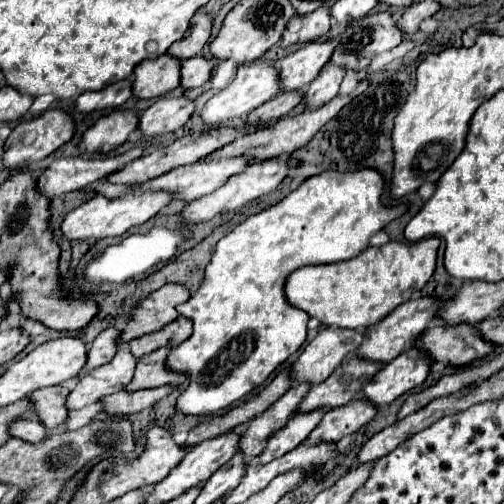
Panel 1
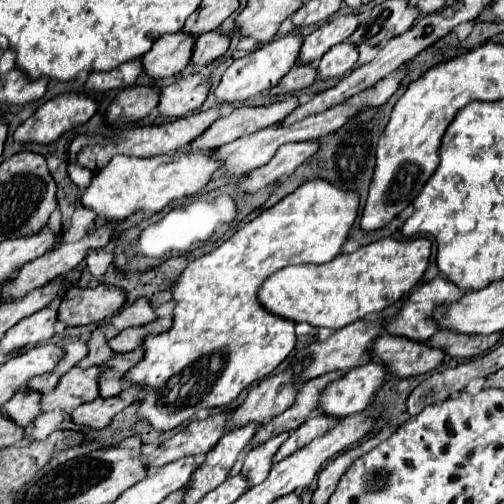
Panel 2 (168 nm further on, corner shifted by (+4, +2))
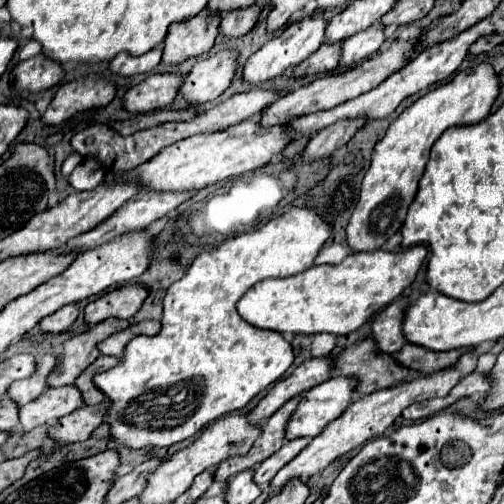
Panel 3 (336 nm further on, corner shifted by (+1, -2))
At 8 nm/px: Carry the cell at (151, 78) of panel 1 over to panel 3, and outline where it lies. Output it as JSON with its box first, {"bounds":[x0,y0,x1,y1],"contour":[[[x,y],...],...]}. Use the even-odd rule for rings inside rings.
{"bounds":[162,9,220,65],"contour":[[[208,9],[200,11],[188,21],[174,23],[164,39],[162,63],[180,65],[190,57],[200,57],[210,51],[218,37],[220,15],[212,15]]]}

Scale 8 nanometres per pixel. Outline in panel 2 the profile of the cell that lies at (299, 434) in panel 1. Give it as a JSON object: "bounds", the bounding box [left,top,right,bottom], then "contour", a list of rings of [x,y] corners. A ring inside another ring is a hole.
{"bounds":[241,433,289,487],"contour":[[[281,433],[273,439],[269,439],[267,443],[251,449],[247,455],[245,455],[245,463],[243,463],[243,469],[241,469],[241,475],[247,479],[249,487],[255,487],[259,483],[263,483],[263,479],[267,477],[267,473],[271,471],[271,457],[275,453],[275,449],[287,439],[289,435]]]}

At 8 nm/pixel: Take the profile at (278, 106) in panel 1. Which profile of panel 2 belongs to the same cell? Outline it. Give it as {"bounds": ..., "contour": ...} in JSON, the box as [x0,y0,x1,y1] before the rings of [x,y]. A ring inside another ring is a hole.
{"bounds":[269,65,317,97],"contour":[[[295,65],[271,91],[269,95],[271,97],[283,97],[283,95],[289,95],[289,93],[297,93],[309,85],[313,85],[317,77],[317,69],[309,65]]]}

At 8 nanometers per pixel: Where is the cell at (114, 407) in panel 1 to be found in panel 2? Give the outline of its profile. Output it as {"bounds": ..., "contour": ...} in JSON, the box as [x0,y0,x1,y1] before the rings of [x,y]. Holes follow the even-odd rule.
{"bounds":[71,385,141,429],"contour":[[[131,385],[131,387],[123,389],[117,397],[111,397],[111,399],[97,397],[95,401],[79,405],[77,409],[73,409],[71,411],[71,421],[77,423],[77,425],[85,425],[89,429],[103,429],[103,427],[109,425],[109,421],[119,411],[123,411],[125,407],[129,407],[135,401],[139,391],[141,389],[137,389],[137,385]]]}

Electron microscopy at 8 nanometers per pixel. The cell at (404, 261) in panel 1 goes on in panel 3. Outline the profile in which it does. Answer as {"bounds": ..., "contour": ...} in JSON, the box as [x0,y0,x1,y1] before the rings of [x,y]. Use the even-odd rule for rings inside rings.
{"bounds":[238,245,426,335],"contour":[[[416,245],[398,253],[388,251],[364,251],[364,253],[352,253],[338,265],[314,265],[308,271],[302,271],[292,277],[284,279],[266,279],[256,283],[248,293],[238,301],[238,313],[254,327],[260,329],[272,329],[278,333],[334,333],[334,335],[346,335],[368,323],[376,313],[380,313],[388,303],[392,303],[406,287],[412,285],[416,279],[418,269],[422,267],[426,259],[426,247]]]}

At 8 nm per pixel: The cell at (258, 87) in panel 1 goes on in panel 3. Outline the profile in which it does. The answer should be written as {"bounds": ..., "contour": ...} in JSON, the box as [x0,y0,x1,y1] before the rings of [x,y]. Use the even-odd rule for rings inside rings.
{"bounds":[242,13,326,85],"contour":[[[314,13],[298,23],[292,23],[286,27],[278,37],[270,39],[266,45],[262,45],[244,65],[242,81],[248,85],[260,85],[266,81],[272,81],[276,77],[282,77],[286,71],[292,71],[296,65],[300,65],[304,59],[308,59],[324,41],[324,27],[326,19],[322,13]]]}

